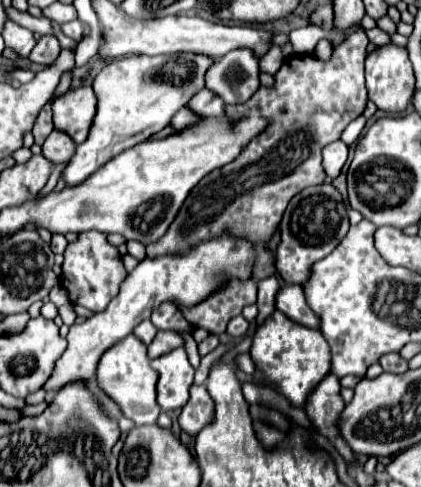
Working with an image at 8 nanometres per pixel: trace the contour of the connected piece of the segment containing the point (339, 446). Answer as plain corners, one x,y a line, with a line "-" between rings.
327,374
309,394
307,402
305,402
305,412
309,422
313,424
313,428
325,436
335,450
347,460
353,460
353,452
347,446
347,442
343,442
343,438
339,438
339,428
335,426
335,422
339,422
339,412
343,412
345,404
339,396
339,378
333,374

